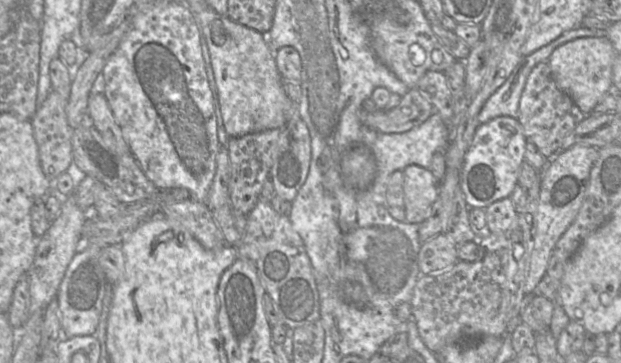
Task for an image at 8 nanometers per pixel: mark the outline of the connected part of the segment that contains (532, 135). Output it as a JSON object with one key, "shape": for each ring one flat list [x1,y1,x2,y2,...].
{"shape":[[548,62,537,64,527,78,519,102,517,119,522,125,526,142,535,144,546,159,551,159,560,151,563,139,585,116,574,101,558,88]]}

